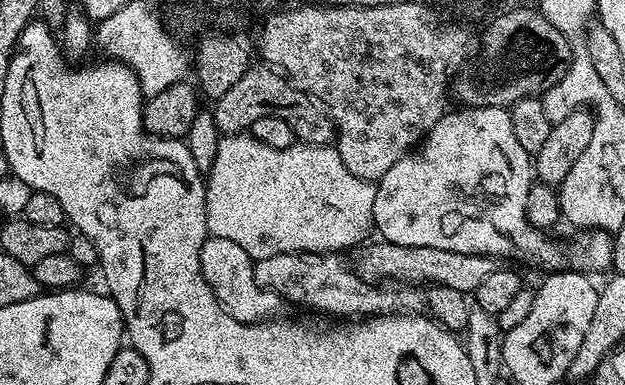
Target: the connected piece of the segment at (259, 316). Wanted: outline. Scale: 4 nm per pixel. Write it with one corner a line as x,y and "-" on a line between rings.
208,237
201,245
200,265
205,281
231,319
242,323
261,323
280,314
281,300
277,293
269,293
257,285
255,260
245,253
245,249
241,249
241,245
237,245
237,241
229,241
226,237

